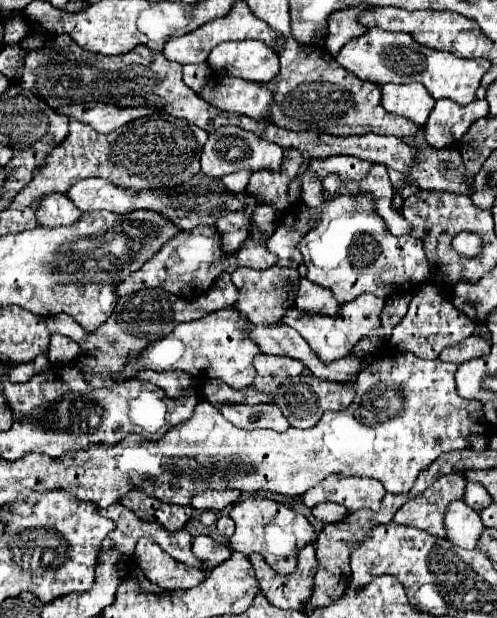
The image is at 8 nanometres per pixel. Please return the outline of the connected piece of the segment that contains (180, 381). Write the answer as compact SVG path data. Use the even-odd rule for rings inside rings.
M142 370L136 378L140 380L148 380L156 386L160 386L170 398L178 398L178 394L182 394L184 388L188 388L192 384L190 374L186 372L152 372L152 370Z

